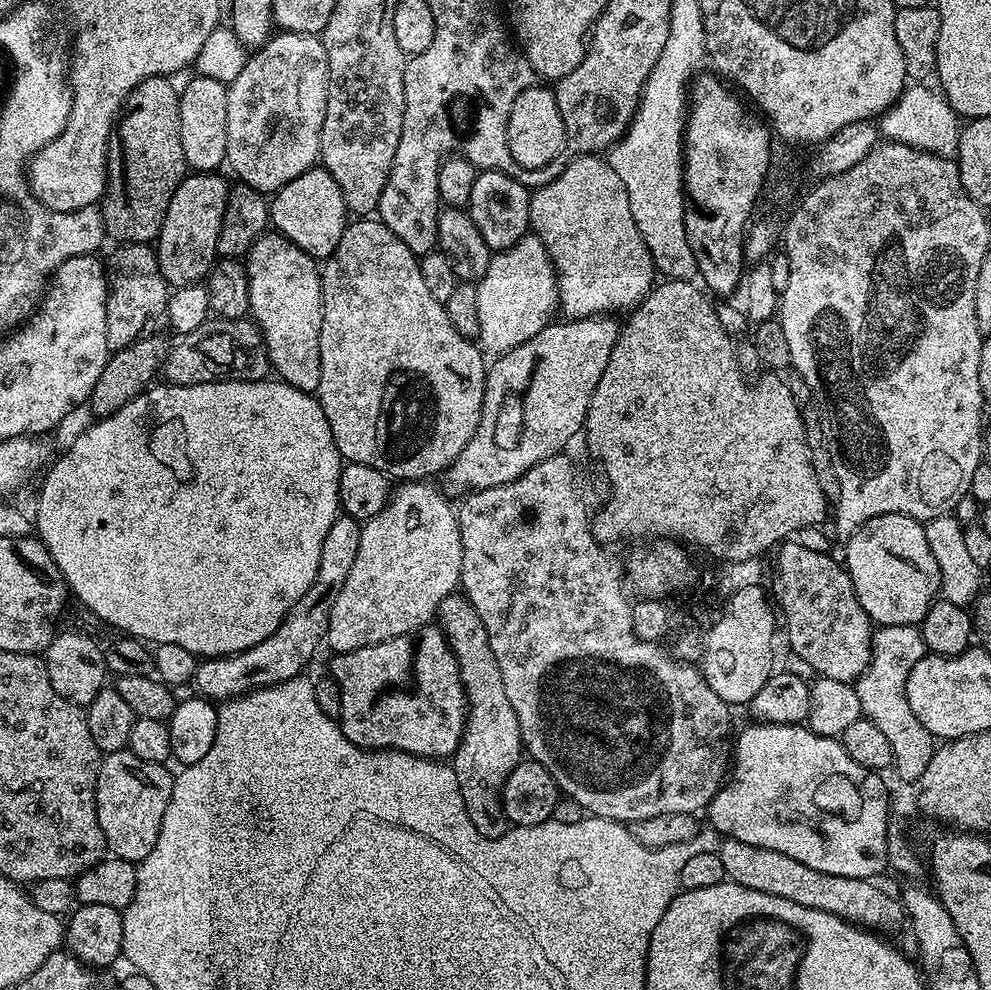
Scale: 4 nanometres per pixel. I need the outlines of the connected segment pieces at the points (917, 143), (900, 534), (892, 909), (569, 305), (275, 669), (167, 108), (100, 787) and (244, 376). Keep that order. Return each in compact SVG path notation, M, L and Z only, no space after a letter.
M920 82L905 87L899 98L884 111L878 120L880 132L884 135L881 137L893 144L905 144L923 152L932 152L936 156L955 157L962 131L961 117L956 115L935 87L924 87L928 86Z
M882 514L870 518L857 528L854 535L847 537L846 544L848 544L848 560L846 559L848 576L852 580L858 602L862 602L862 610L866 610L873 625L919 626L926 618L928 607L940 596L940 567L934 554L930 554L930 542L926 542L924 524L902 514Z
M724 838L720 841L718 851L722 858L725 877L738 886L746 886L762 894L798 902L798 906L810 906L814 910L832 912L844 920L858 922L860 927L877 934L896 932L900 928L900 923L905 923L906 911L901 901L895 895L892 897L890 893L883 892L872 880L822 874L822 870L810 870L810 866L786 854L778 854L778 850L750 846L750 842Z
M576 154L571 159L564 169L559 169L558 175L550 183L531 193L528 219L531 231L540 237L556 268L556 285L560 291L559 311L565 312L568 320L627 313L654 287L658 273L652 255L646 242L642 242L642 234L638 234L638 226L634 226L626 186L622 186L622 178L614 174L607 159L600 154Z
M337 515L330 526L326 538L322 542L322 558L318 562L318 574L314 574L314 582L310 582L310 590L294 602L294 606L286 614L286 618L278 626L270 638L258 642L245 652L233 656L213 656L204 658L196 665L194 688L201 697L213 702L234 700L237 696L244 696L256 688L265 688L286 682L290 678L301 675L304 667L312 660L312 655L319 650L320 644L325 643L328 634L328 619L330 610L334 606L334 598L346 583L346 577L354 567L354 558L358 558L358 541L362 539L360 533L361 521L353 516Z
M151 76L146 82L142 82L130 93L128 99L124 101L123 109L112 129L112 136L108 140L108 183L104 186L102 203L99 205L100 217L104 220L104 231L109 237L112 236L116 242L126 244L147 244L155 241L162 230L162 222L166 218L166 210L170 210L170 198L174 198L174 190L183 182L186 173L189 171L186 158L182 154L182 138L180 137L180 93L177 85L172 85L173 81L167 76Z
M127 750L109 752L101 759L96 783L96 813L107 851L115 859L139 862L154 850L162 814L166 814L166 806L170 806L174 776L168 770L163 764L142 762L138 754Z
M209 318L198 330L190 330L190 334L175 342L162 365L162 376L167 383L190 386L211 384L213 380L263 380L269 375L268 351L260 329L251 319Z

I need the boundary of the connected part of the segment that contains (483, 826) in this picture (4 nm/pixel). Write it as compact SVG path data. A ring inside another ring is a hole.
M453 594L441 602L438 627L456 655L464 696L468 700L468 719L464 721L464 733L450 763L474 830L487 840L502 838L510 827L504 813L504 783L526 752L518 714L514 706L510 706L510 698L506 698L502 670L498 670L494 650L490 650L486 626L467 596Z

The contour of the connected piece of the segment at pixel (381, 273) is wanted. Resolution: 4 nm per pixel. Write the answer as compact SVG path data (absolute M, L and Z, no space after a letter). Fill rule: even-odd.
M356 218L349 223L342 234L342 242L338 242L334 254L323 261L320 289L324 305L320 331L322 378L318 399L326 414L326 422L330 422L330 430L334 434L334 442L338 446L341 457L353 464L374 466L374 470L382 470L387 476L400 482L424 482L429 478L436 478L432 476L438 475L439 472L441 475L452 465L454 458L462 454L466 442L470 442L478 426L484 397L485 353L469 337L458 334L458 330L454 330L454 322L450 322L444 305L438 302L438 298L434 298L434 294L430 294L426 281L422 279L419 259L412 253L410 246L406 246L406 242L402 242L402 238L398 238L398 234L394 234L381 224L379 219Z

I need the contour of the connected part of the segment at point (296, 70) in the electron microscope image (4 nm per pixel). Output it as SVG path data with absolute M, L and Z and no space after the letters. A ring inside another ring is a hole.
M285 32L273 35L261 46L255 49L247 57L242 72L228 84L228 101L226 102L226 161L227 167L236 171L235 179L241 184L254 186L254 190L265 194L275 194L286 182L298 178L307 168L317 163L320 155L320 135L322 134L322 122L326 118L326 98L328 97L328 55L324 49L324 41L316 34L302 34L301 32Z

